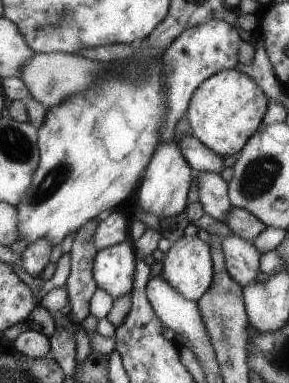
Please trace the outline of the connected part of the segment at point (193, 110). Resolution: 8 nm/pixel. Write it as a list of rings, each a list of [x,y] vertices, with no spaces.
[[[223,69],[206,79],[190,96],[189,106],[184,112],[185,118],[191,128],[191,134],[209,147],[221,158],[228,157],[242,150],[247,144],[251,135],[259,128],[261,119],[266,111],[268,98],[261,91],[260,87],[245,73],[237,69]]]

